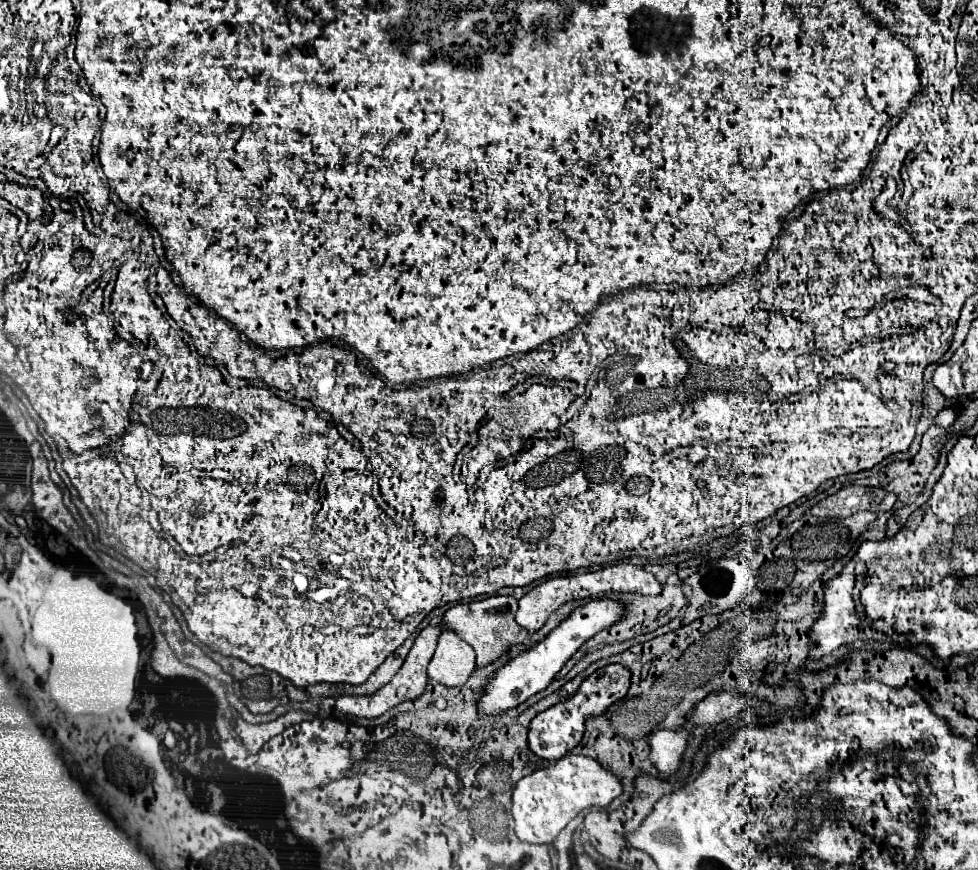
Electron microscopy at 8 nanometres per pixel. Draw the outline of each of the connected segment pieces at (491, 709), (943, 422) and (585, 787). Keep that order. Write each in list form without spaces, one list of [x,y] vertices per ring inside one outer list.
[[[592,600],[586,606],[572,612],[556,630],[552,630],[540,644],[512,658],[502,670],[498,670],[496,678],[492,678],[486,686],[486,692],[480,696],[480,714],[502,714],[508,708],[514,708],[528,700],[532,694],[544,690],[552,678],[560,672],[566,660],[596,632],[608,628],[622,616],[622,606],[614,600]]]
[[[946,408],[946,410],[938,412],[934,424],[936,426],[942,426],[942,428],[950,428],[954,424],[954,420],[956,420],[956,410],[954,408]]]
[[[566,754],[556,760],[556,764],[536,770],[516,784],[516,790],[512,794],[516,836],[528,844],[552,844],[560,830],[582,810],[592,806],[606,808],[620,794],[622,778],[606,770],[598,760]]]

